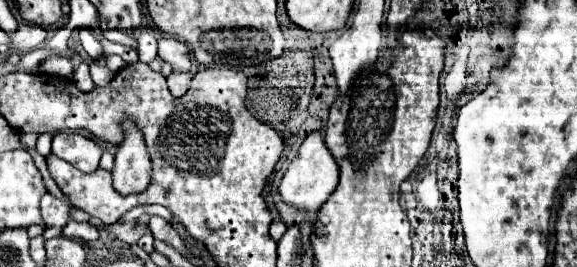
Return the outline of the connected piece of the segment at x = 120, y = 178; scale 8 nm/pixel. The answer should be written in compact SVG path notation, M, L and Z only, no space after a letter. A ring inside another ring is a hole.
M133 118L121 124L123 142L117 146L113 166L113 188L121 194L143 192L151 182L151 162L145 138Z

